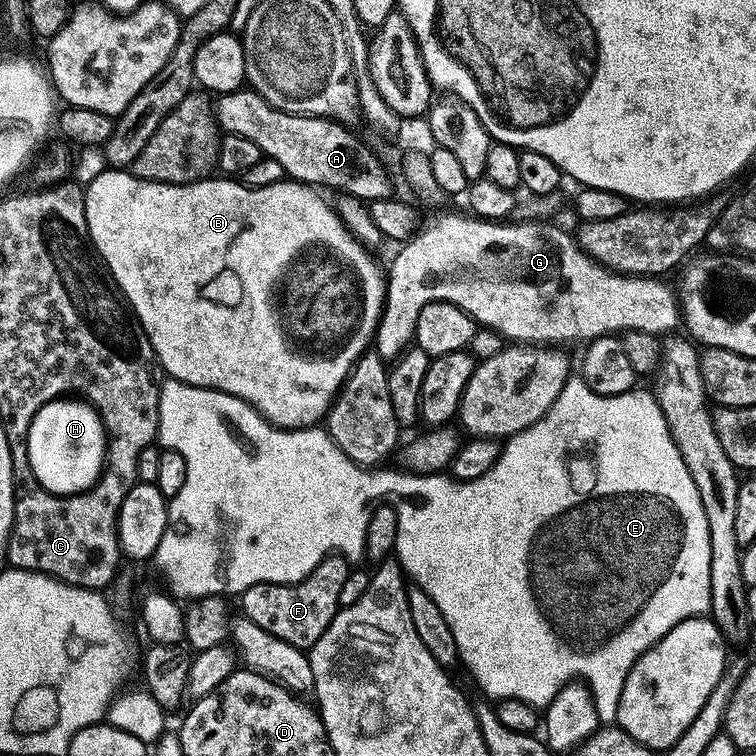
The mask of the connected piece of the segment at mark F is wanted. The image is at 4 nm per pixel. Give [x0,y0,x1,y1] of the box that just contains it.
[243,554,349,650]

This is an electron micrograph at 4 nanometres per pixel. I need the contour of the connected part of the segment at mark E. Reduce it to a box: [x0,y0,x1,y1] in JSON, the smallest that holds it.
[380,378,712,725]

